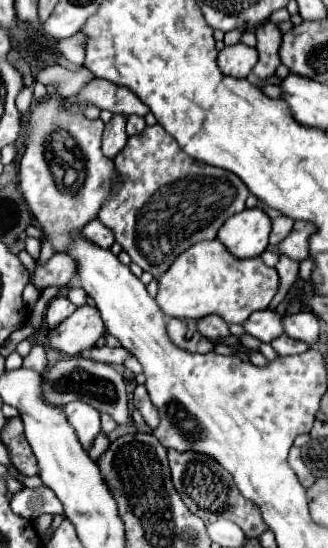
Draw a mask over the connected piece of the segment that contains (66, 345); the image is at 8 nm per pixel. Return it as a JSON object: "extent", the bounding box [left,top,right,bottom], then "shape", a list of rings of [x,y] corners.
{"extent":[47,305,105,355],"shape":[[[83,305],[71,317],[61,321],[55,329],[49,329],[47,343],[51,349],[63,355],[79,355],[95,345],[95,341],[105,333],[101,315],[95,307]]]}

